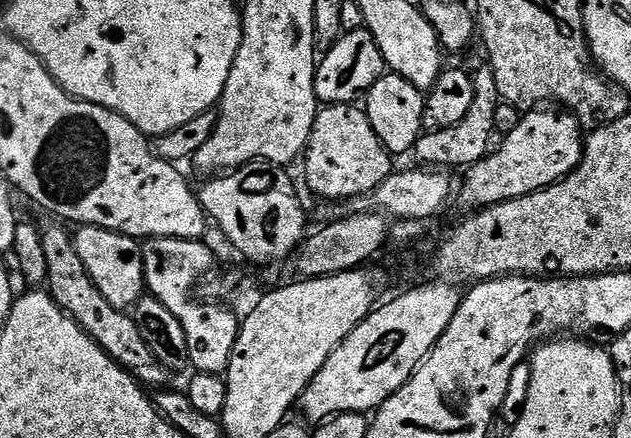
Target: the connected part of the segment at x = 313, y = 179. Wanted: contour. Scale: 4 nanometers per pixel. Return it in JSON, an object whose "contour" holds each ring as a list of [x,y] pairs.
{"contour":[[[326,105],[318,108],[317,118],[309,136],[309,144],[305,146],[305,181],[309,189],[317,197],[326,197],[329,201],[345,201],[348,197],[361,197],[372,194],[389,178],[391,154],[383,147],[379,135],[375,135],[375,127],[371,127],[369,116],[364,108],[352,105]]]}

